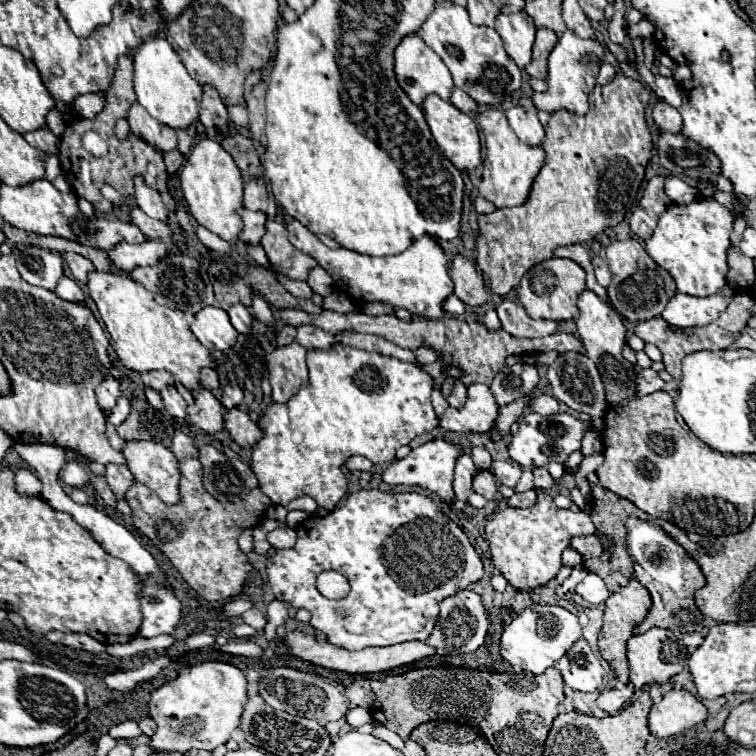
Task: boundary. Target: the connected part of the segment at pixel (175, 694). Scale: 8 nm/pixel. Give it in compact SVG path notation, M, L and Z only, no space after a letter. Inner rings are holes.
M219 661L195 665L151 695L149 713L151 719L157 723L157 733L151 737L149 745L155 751L213 751L217 745L227 743L231 733L239 727L245 703L247 679L235 665Z

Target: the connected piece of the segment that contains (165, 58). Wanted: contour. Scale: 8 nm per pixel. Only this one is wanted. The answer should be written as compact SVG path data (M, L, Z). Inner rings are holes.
M151 37L143 41L135 51L133 65L135 65L133 83L135 83L137 101L149 111L151 117L173 129L175 127L187 129L199 117L201 85L191 79L179 55L175 53L175 49L169 45L165 37Z

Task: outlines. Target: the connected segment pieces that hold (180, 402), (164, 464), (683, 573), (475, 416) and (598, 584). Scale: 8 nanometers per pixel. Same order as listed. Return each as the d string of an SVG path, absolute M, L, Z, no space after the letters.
M165 387L163 391L161 391L161 397L163 397L163 405L165 405L165 409L167 409L167 413L171 415L171 417L175 417L175 419L185 419L185 409L187 409L187 403L185 403L185 399L177 393L177 389L175 387Z
M127 441L123 455L135 481L153 489L167 505L179 501L179 461L171 449L153 441Z
M629 517L625 521L627 527L627 553L635 563L635 577L639 583L647 587L651 593L653 605L641 625L633 629L635 635L649 631L651 627L669 629L673 633L693 633L703 629L703 615L697 609L693 595L697 589L705 585L705 577L701 567L687 555L687 551L667 535L657 523L641 521L637 517Z
M473 383L467 389L467 401L463 407L447 407L439 419L443 431L457 433L487 433L497 419L497 403L483 383Z
M589 573L589 575L575 587L575 593L581 595L583 599L587 599L589 603L595 603L595 605L605 603L607 597L609 597L609 591L607 591L603 579L601 579L599 575L595 575L595 573Z

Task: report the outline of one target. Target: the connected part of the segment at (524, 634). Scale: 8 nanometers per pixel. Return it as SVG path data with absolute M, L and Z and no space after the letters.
M539 605L539 609L529 607L503 629L501 655L505 661L511 663L515 671L529 671L533 675L541 675L557 659L561 659L579 639L581 639L581 625L571 611L557 605Z

